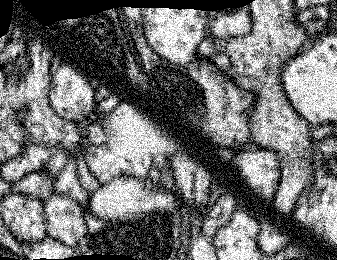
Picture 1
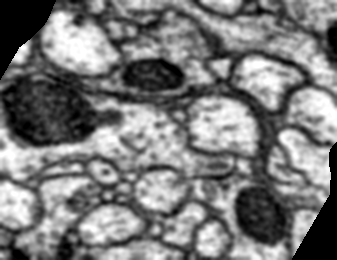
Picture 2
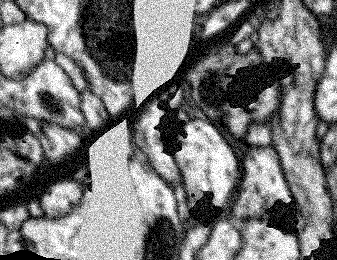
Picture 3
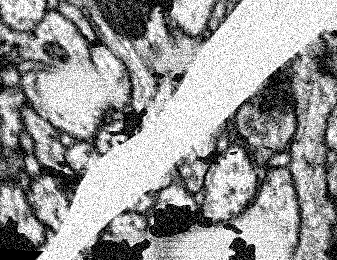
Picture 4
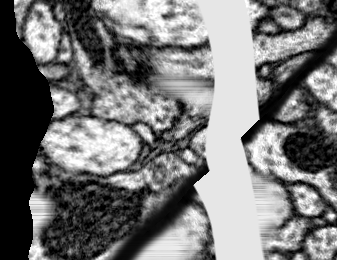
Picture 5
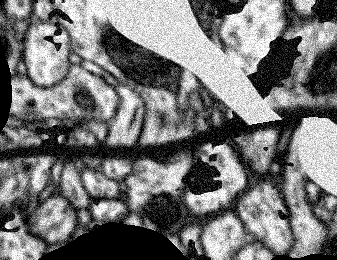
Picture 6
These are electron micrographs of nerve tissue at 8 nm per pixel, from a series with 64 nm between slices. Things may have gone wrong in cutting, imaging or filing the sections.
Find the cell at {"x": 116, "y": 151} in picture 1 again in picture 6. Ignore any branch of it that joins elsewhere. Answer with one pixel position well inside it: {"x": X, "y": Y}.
{"x": 97, "y": 185}

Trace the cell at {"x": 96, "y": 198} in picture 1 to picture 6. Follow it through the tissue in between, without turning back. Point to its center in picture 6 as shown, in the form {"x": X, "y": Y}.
{"x": 112, "y": 211}

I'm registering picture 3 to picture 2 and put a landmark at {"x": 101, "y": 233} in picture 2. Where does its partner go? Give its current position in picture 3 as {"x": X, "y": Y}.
{"x": 58, "y": 148}

